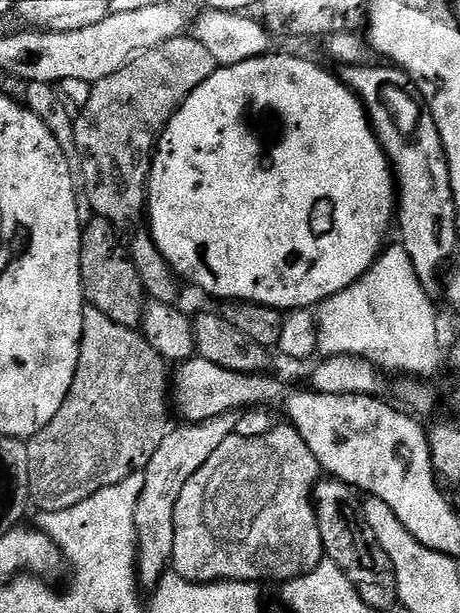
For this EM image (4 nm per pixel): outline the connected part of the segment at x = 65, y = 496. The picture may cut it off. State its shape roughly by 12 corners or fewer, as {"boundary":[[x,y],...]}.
{"boundary":[[83,311],[76,378],[26,444],[39,513],[145,469],[167,361]]}

